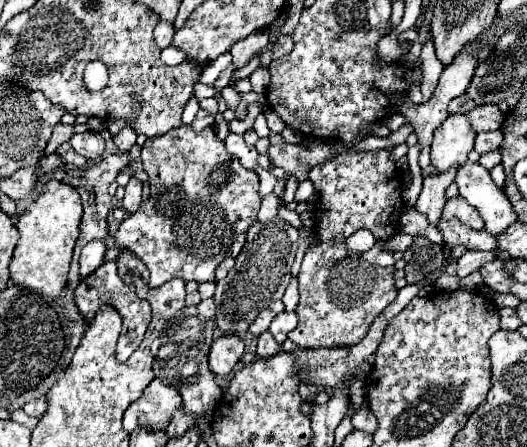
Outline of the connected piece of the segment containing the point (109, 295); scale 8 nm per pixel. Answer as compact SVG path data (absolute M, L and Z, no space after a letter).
M107 260L103 262L95 272L91 272L87 278L83 278L79 282L79 286L75 288L75 304L79 308L79 314L83 316L85 322L91 322L93 316L97 314L97 310L103 306L103 304L109 304L113 306L121 320L123 320L123 330L121 330L121 336L119 336L119 342L117 342L117 360L119 362L125 362L135 350L137 346L141 344L143 340L143 334L151 322L151 308L145 300L137 298L135 294L135 284L125 284L119 274L117 274L117 264L115 260Z

